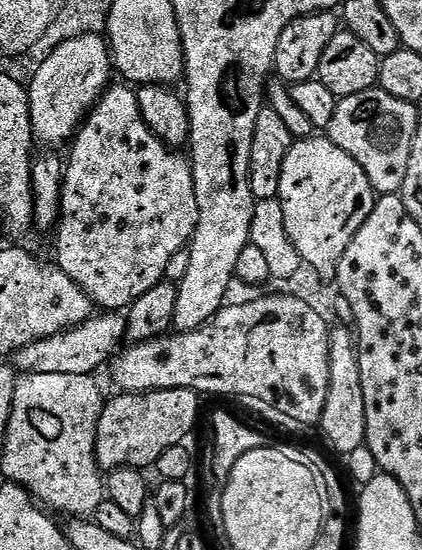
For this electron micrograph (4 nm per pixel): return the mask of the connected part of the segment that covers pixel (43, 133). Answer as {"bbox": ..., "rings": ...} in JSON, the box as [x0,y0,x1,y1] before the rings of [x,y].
{"bbox":[27,33,115,148],"rings":[[[100,33],[67,40],[42,58],[45,59],[40,60],[27,83],[33,137],[45,148],[57,148],[81,129],[87,115],[109,89],[109,73],[113,74],[115,67],[109,43]]]}

